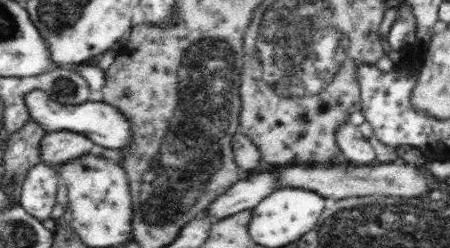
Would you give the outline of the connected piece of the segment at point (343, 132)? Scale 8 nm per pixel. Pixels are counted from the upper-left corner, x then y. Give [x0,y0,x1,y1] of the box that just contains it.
[336,121,377,164]

